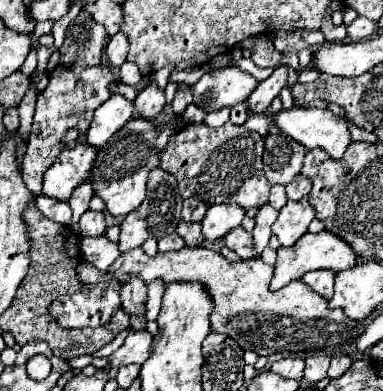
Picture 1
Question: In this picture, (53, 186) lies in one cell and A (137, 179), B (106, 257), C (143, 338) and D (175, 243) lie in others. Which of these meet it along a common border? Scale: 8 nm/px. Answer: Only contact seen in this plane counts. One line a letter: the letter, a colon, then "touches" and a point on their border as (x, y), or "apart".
A: touches (94, 165)
B: apart
C: apart
D: apart

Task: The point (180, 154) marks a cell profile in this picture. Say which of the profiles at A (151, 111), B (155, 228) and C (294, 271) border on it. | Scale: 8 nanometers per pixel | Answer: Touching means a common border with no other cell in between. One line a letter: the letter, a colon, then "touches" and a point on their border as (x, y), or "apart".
A: apart
B: touches (176, 181)
C: apart

